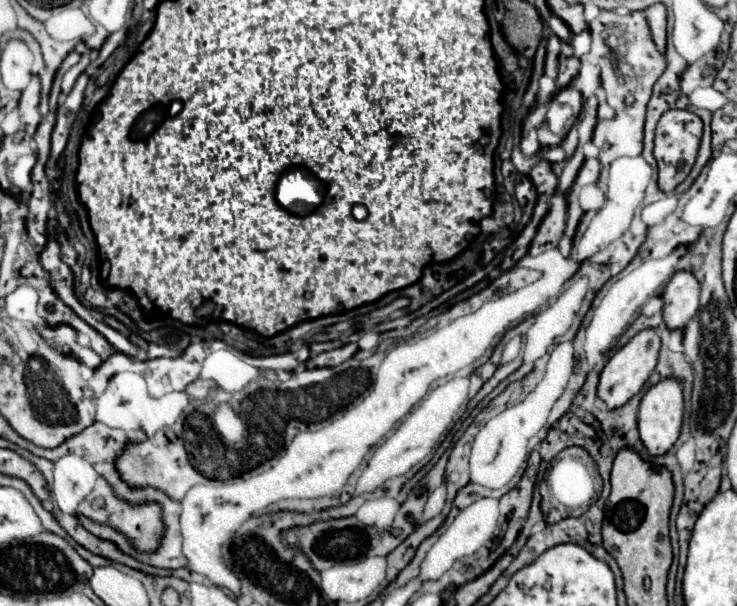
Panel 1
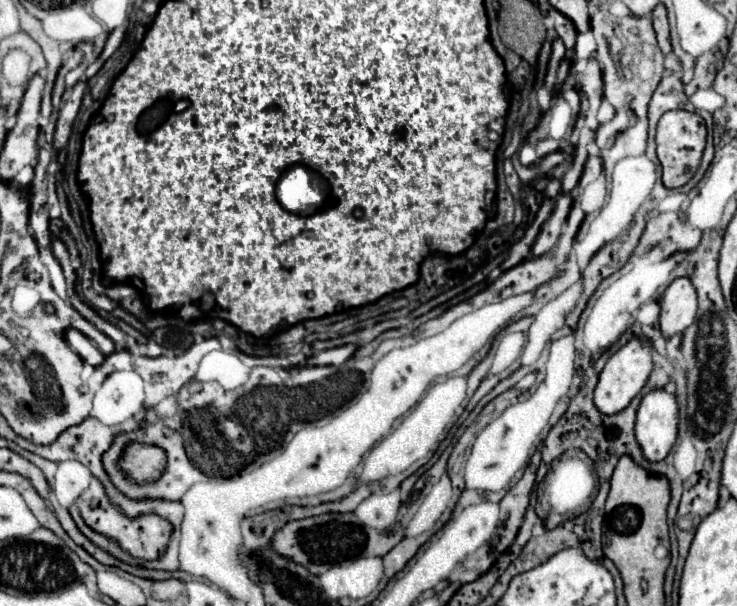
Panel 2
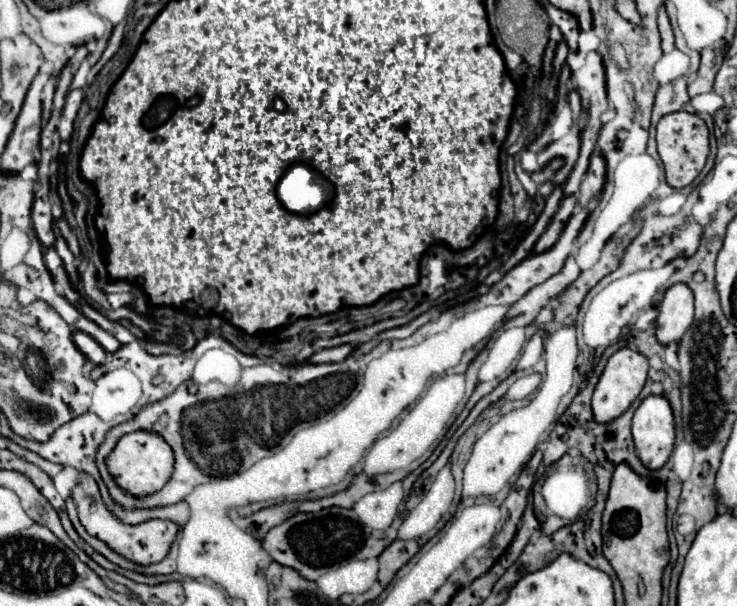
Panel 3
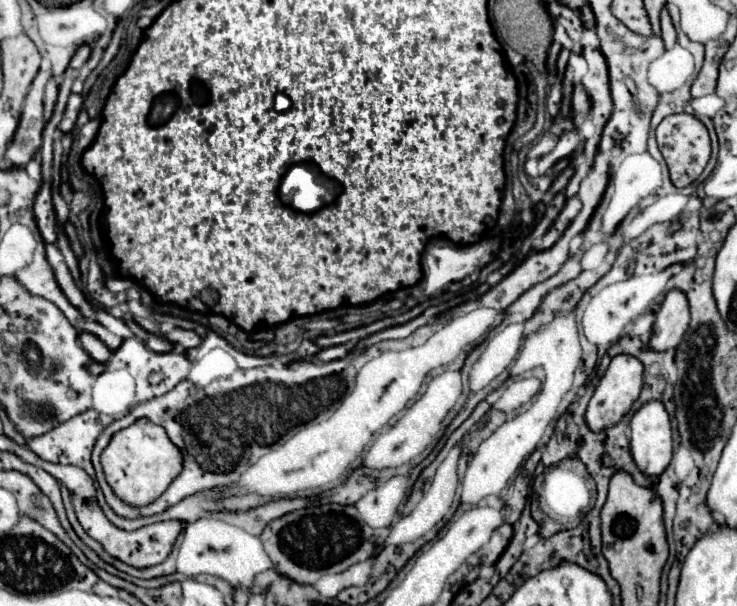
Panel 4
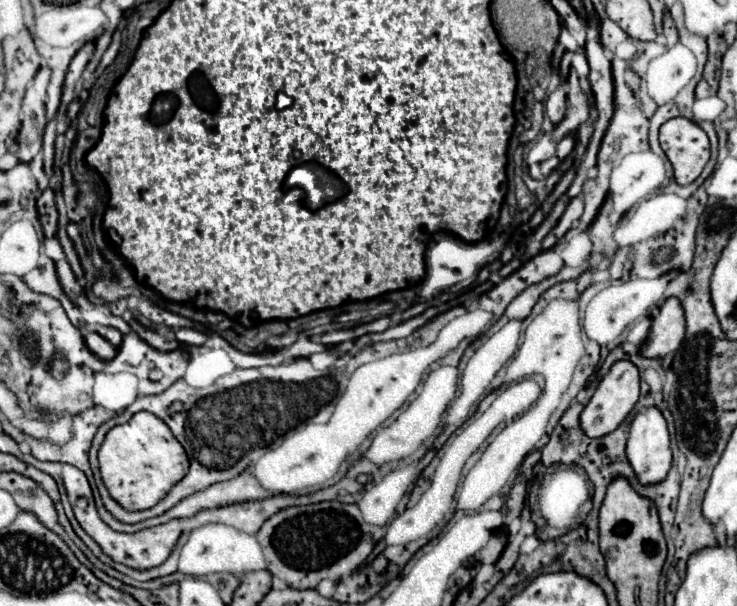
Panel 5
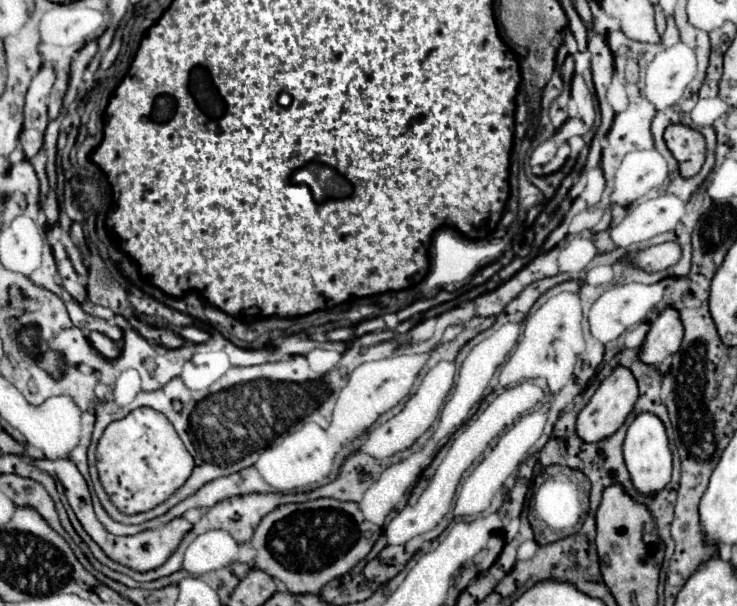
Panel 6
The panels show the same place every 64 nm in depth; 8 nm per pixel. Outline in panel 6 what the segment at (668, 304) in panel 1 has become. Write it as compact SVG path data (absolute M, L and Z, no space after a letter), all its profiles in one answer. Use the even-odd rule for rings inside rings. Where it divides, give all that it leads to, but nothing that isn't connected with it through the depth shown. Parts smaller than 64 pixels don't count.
M666 308L652 322L650 332L640 348L640 360L648 366L660 368L664 358L676 354L680 350L680 342L684 336L684 328L680 328L680 318L674 308Z

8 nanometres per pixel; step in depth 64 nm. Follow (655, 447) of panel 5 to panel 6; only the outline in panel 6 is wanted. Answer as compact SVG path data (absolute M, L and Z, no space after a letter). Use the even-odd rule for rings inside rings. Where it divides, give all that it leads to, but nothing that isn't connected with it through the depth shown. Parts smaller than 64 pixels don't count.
M646 412L646 414L636 416L636 420L628 426L626 440L624 440L624 462L630 472L634 488L644 496L658 494L670 482L672 452L668 446L668 436L666 436L664 424L658 420L658 416L652 416Z

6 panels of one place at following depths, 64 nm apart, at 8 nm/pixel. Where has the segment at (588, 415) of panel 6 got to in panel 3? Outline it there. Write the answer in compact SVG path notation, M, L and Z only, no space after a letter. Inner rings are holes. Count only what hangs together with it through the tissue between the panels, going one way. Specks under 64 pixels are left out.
M622 348L616 354L612 354L600 376L598 386L594 390L594 396L592 396L594 422L606 424L606 422L618 418L620 414L624 414L630 408L630 404L636 400L640 390L644 388L646 376L648 376L648 360L644 360L644 356L640 356L638 352L632 352L630 348Z

